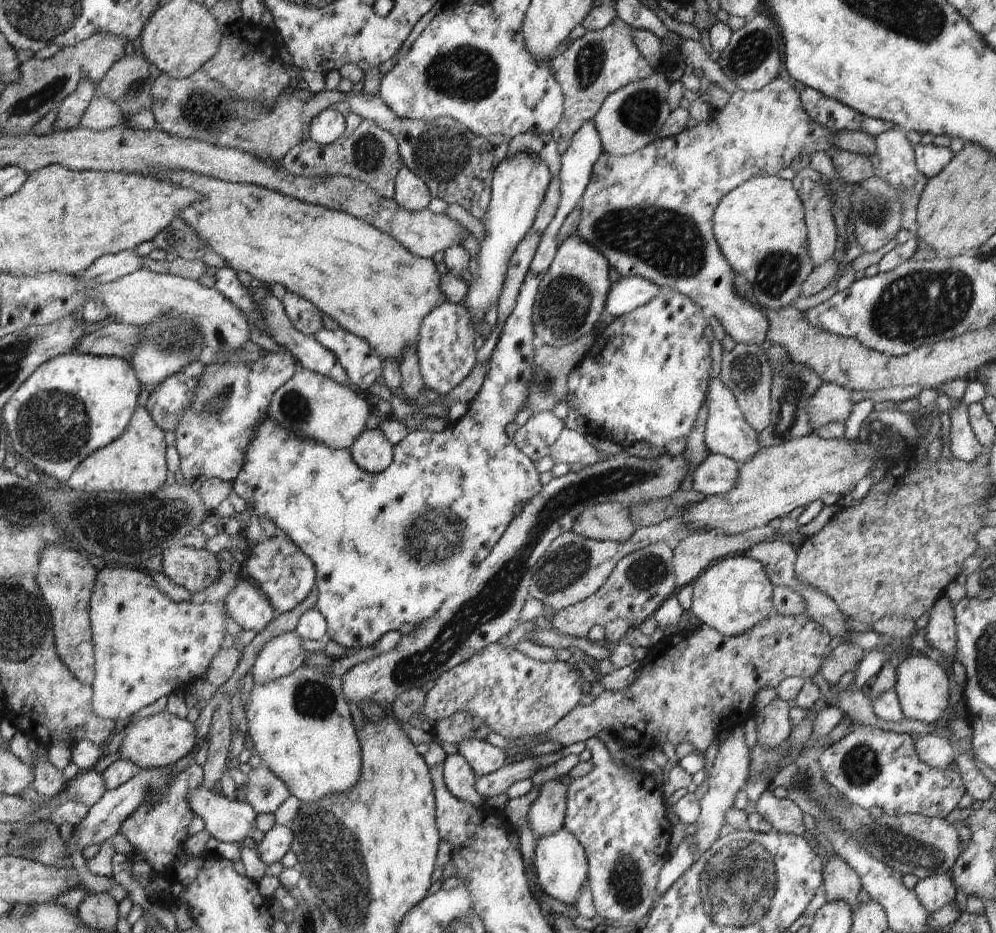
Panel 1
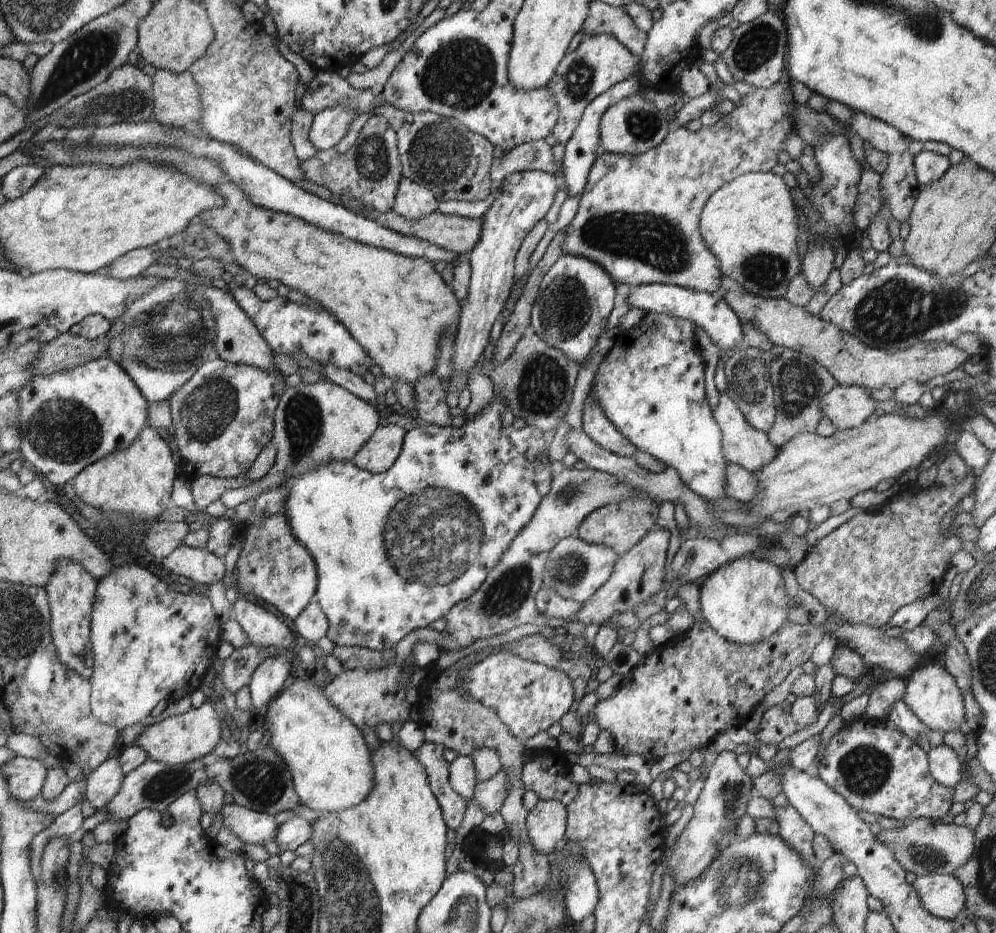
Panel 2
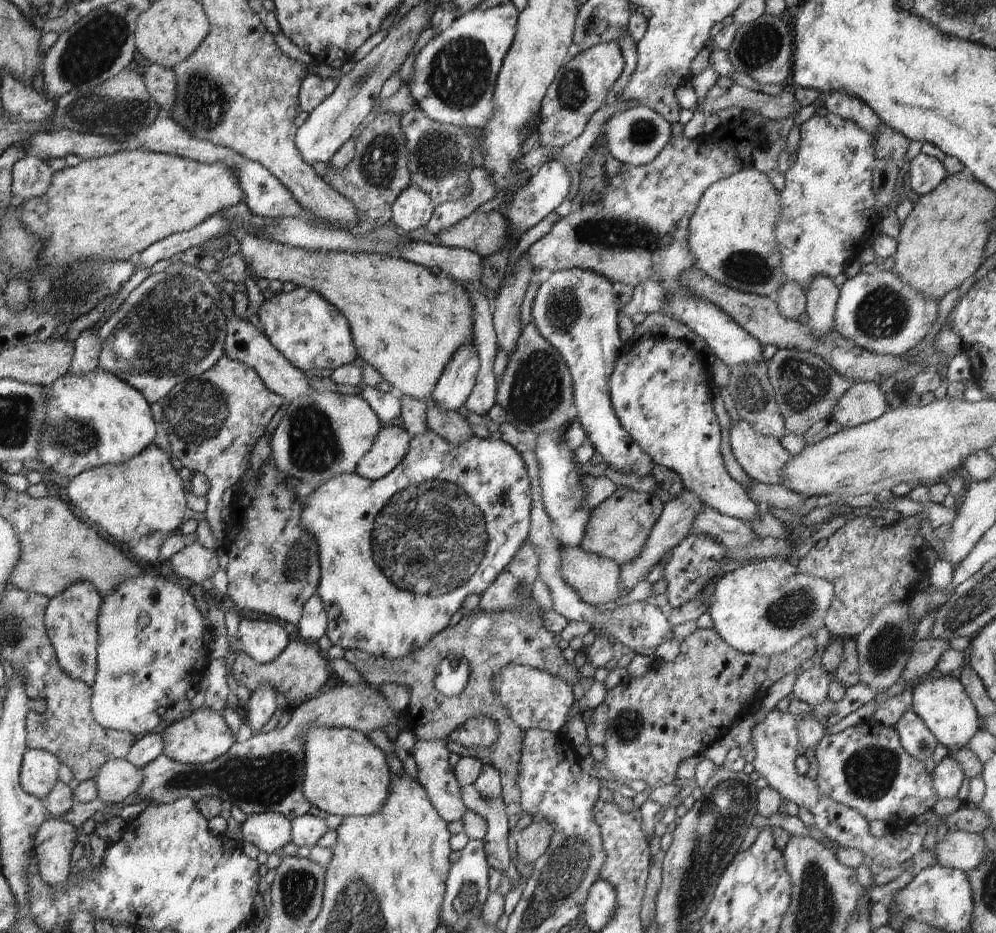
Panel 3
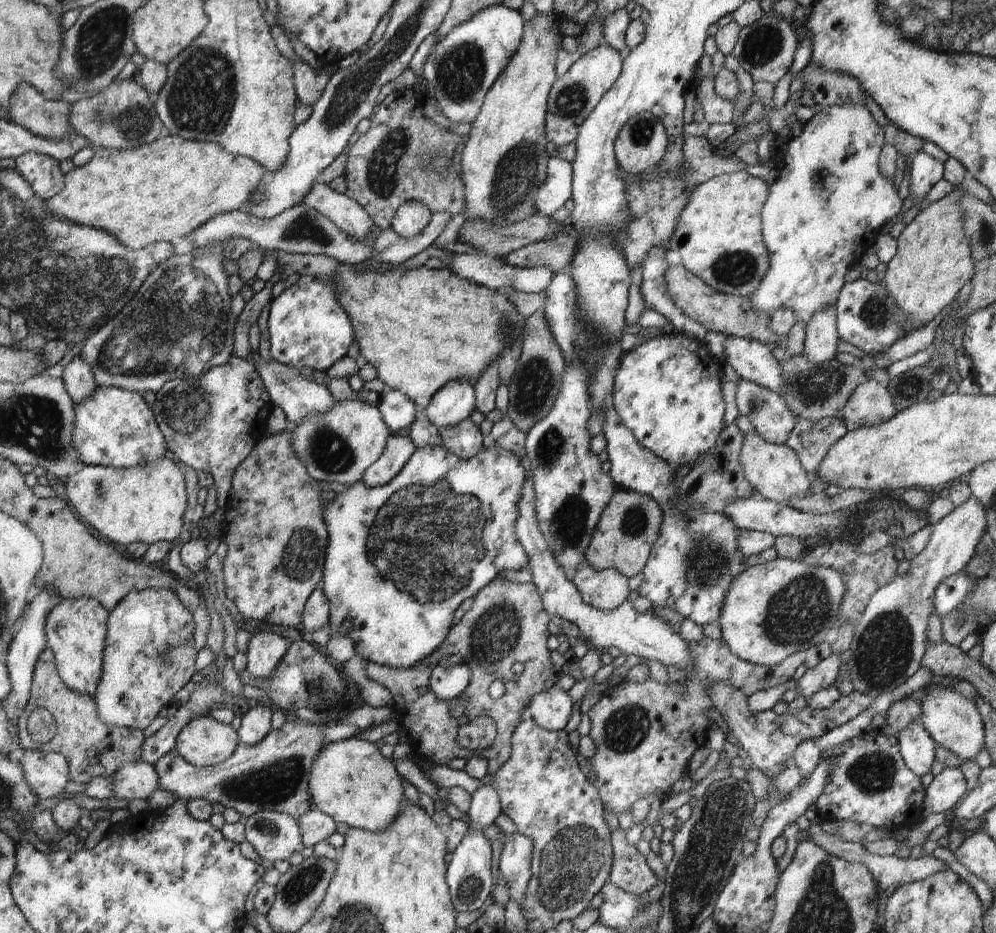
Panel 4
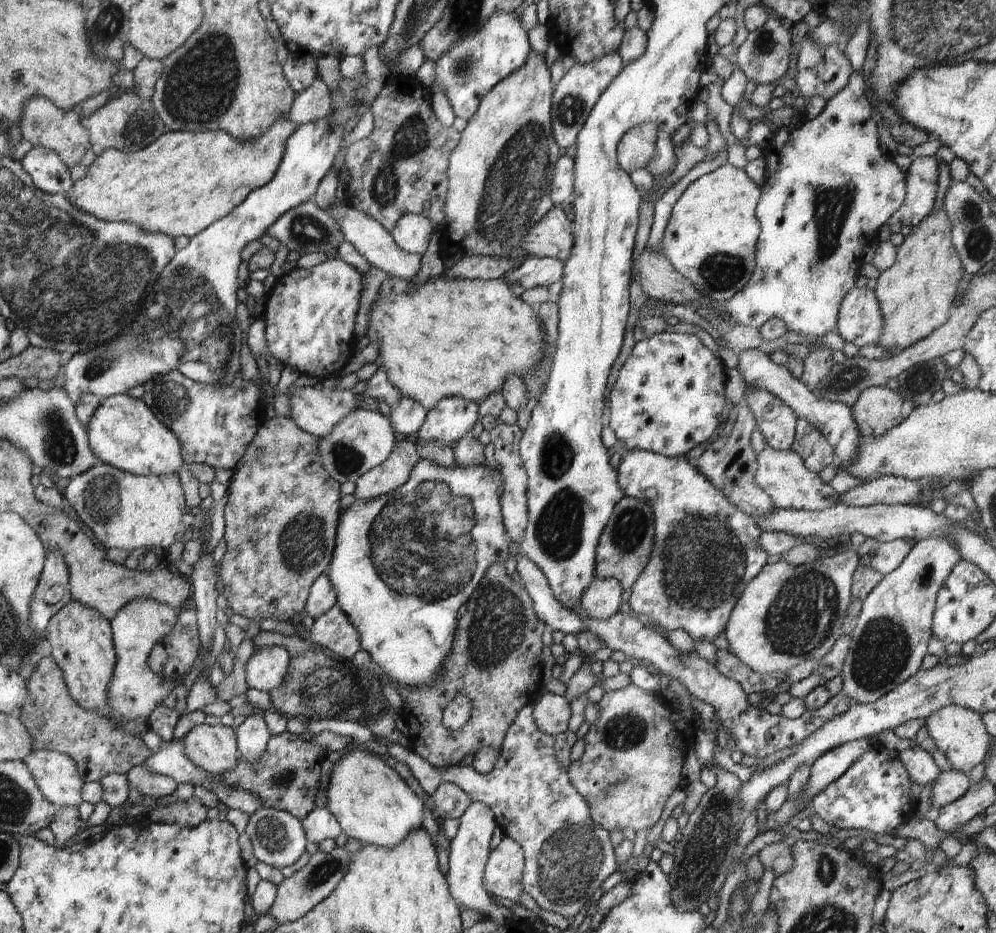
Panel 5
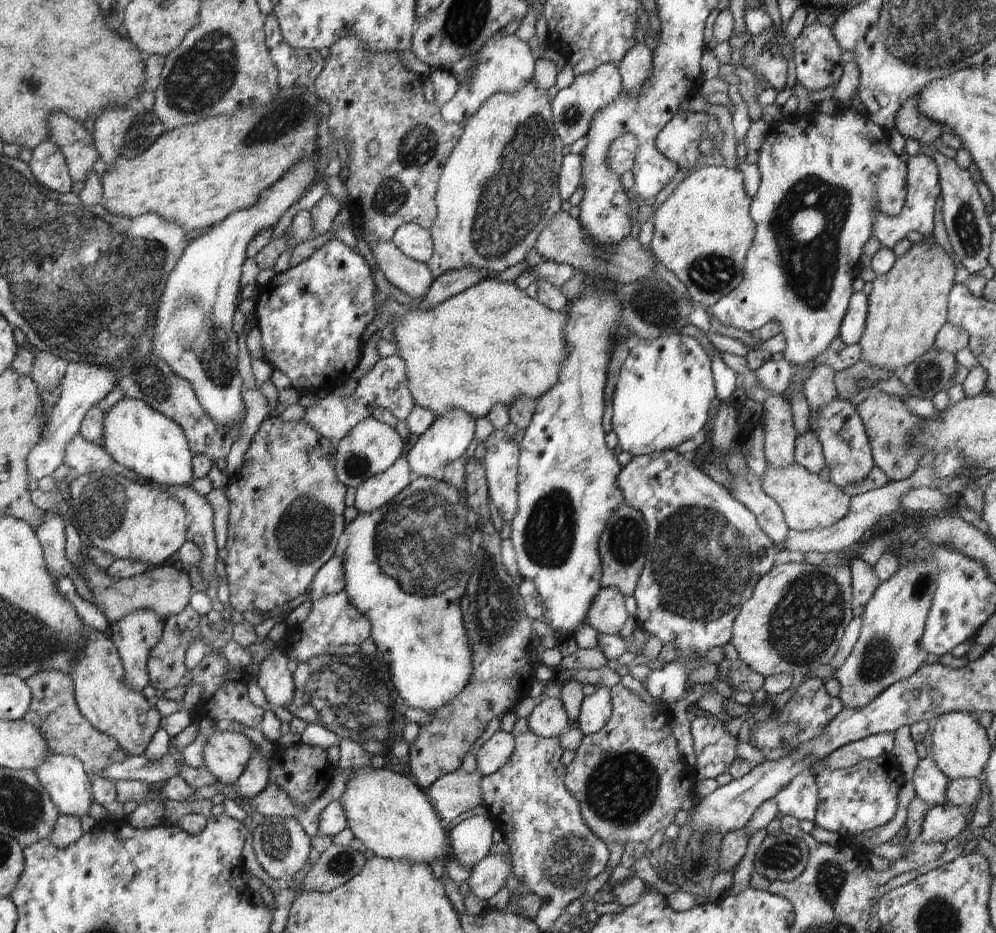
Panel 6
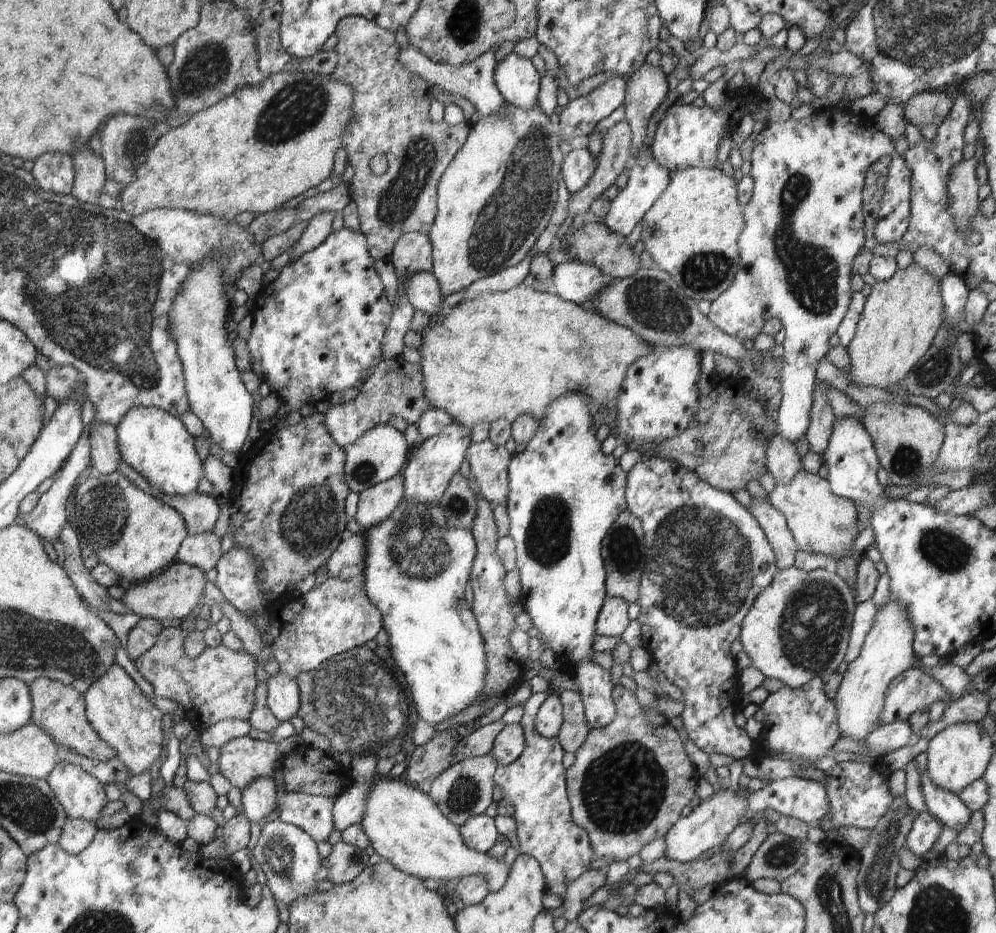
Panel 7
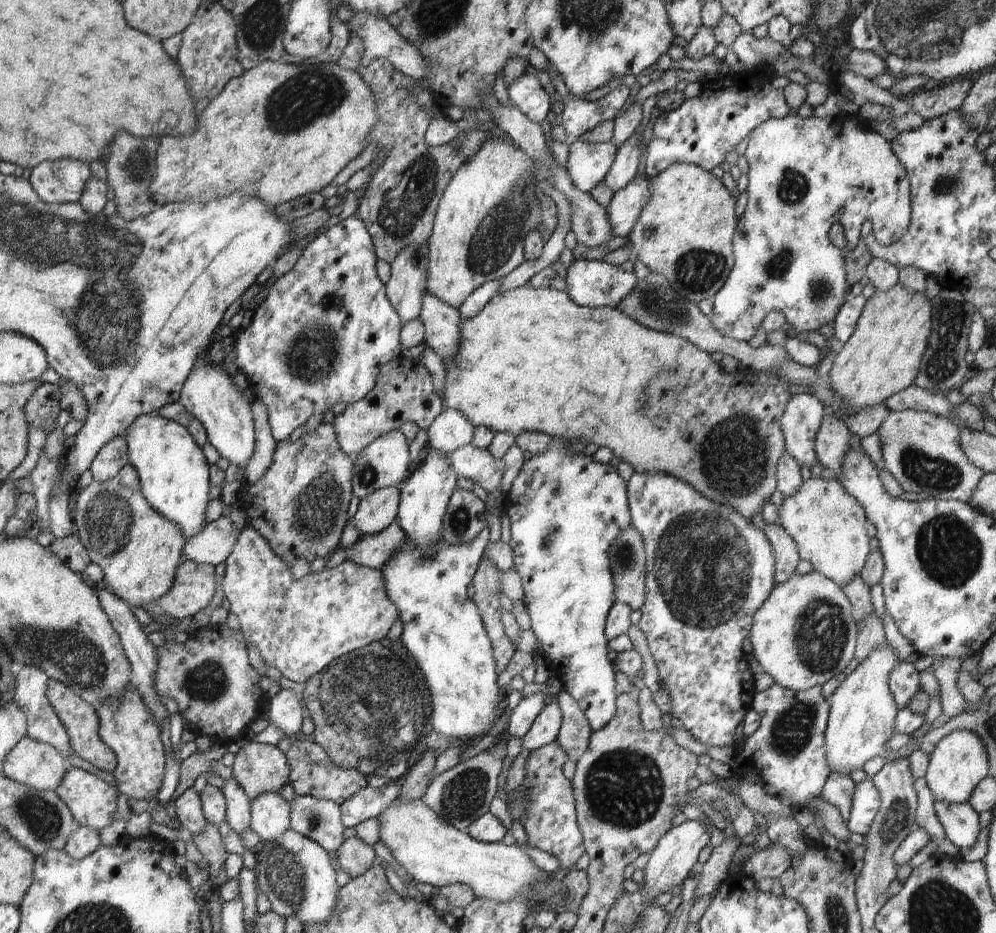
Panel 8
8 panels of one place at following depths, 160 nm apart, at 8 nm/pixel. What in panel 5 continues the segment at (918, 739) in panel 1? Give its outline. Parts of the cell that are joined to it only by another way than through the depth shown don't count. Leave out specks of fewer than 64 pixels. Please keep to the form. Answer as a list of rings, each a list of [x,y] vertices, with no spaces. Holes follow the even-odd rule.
[[[956,769],[941,771],[940,776],[933,784],[932,794],[930,795],[934,812],[964,796],[971,783],[970,775],[965,772]]]

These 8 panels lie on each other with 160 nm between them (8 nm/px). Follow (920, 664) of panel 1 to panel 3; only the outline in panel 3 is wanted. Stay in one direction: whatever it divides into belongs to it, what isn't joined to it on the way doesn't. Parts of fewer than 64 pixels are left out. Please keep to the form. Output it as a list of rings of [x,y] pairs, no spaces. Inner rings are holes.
[[[956,674],[941,675],[940,677],[928,675],[917,680],[912,686],[912,690],[911,711],[924,721],[927,729],[946,748],[965,747],[970,738],[980,730],[978,728],[979,714]]]

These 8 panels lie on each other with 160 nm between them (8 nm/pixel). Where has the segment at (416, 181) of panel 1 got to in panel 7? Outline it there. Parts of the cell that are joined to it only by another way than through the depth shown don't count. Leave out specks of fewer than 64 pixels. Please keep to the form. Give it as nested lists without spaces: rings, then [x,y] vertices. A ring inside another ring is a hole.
[[[409,232],[395,242],[389,258],[400,280],[396,304],[406,301],[403,298],[401,284],[415,272],[431,272],[433,267],[432,245],[428,235],[421,232]]]

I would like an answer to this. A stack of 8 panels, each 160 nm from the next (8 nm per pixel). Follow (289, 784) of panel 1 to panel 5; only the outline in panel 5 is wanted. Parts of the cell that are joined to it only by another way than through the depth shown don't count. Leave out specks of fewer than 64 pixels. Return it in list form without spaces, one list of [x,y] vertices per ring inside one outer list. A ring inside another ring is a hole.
[[[347,748],[345,753],[336,762],[329,776],[329,787],[326,798],[328,810],[336,817],[341,829],[348,837],[356,838],[366,845],[376,845],[391,849],[405,839],[414,829],[422,829],[422,814],[424,802],[416,796],[408,784],[394,770],[398,761],[390,756],[386,761],[368,750]]]

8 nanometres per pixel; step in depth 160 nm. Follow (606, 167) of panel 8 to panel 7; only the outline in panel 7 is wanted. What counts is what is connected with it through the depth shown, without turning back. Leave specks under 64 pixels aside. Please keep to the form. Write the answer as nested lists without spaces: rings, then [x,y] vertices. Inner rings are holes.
[[[588,148],[573,150],[563,158],[560,176],[570,194],[582,190],[592,178],[597,167],[595,159]]]

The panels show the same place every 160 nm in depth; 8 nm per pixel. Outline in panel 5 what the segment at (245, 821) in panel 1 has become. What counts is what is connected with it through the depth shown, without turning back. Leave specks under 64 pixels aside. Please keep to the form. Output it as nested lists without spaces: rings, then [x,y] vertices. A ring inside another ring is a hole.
[[[262,806],[249,816],[249,820],[244,825],[244,831],[250,837],[253,846],[254,856],[265,862],[264,864],[283,869],[294,864],[305,852],[307,836],[304,832],[301,821],[290,812],[279,811],[278,809],[267,809]]]

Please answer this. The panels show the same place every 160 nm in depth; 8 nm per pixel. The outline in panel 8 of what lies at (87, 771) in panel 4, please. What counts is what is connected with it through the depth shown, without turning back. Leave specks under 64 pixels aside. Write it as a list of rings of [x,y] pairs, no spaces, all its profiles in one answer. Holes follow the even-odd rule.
[[[59,678],[58,680],[49,679],[46,696],[67,730],[73,752],[80,758],[88,760],[92,766],[100,768],[104,772],[113,772],[117,765],[117,756],[100,738],[99,720],[94,708],[84,702],[77,694],[74,694],[74,691]]]

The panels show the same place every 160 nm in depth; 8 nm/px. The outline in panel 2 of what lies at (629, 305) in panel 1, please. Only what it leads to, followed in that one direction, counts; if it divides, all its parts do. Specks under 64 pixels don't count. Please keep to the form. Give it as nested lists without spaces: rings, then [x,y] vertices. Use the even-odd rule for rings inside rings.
[[[650,283],[631,286],[625,302],[631,308],[640,308],[646,313],[669,314],[673,317],[682,317],[692,321],[697,328],[704,329],[720,350],[732,347],[734,351],[742,349],[743,332],[738,315],[730,308],[730,305],[720,295],[704,292],[696,292],[678,285],[665,285],[662,283]]]

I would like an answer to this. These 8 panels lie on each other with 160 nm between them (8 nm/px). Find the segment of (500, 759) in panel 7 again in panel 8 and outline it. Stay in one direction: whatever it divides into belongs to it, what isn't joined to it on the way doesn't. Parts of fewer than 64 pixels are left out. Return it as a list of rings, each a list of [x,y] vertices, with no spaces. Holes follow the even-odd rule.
[[[543,693],[522,698],[521,702],[512,710],[508,720],[508,734],[514,738],[524,738],[530,730],[535,716],[540,714],[542,707],[546,704],[548,696]]]

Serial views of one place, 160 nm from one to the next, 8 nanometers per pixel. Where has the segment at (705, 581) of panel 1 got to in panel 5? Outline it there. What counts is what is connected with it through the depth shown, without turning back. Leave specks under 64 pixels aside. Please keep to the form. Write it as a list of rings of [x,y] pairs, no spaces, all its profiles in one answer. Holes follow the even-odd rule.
[[[852,550],[837,555],[816,559],[801,565],[789,565],[780,560],[765,564],[765,567],[746,585],[727,620],[724,636],[728,639],[729,651],[746,666],[764,675],[788,672],[803,662],[819,662],[830,652],[833,644],[842,636],[842,626],[847,618],[851,600],[851,584],[860,557]]]

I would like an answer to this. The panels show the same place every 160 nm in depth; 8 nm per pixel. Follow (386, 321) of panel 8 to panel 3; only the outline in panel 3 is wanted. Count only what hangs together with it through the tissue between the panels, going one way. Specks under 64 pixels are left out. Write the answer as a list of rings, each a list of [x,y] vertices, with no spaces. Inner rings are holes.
[[[296,287],[289,293],[282,292],[264,299],[257,315],[262,324],[262,333],[272,346],[303,372],[311,368],[334,370],[351,365],[358,358],[346,317],[333,304],[309,288]]]

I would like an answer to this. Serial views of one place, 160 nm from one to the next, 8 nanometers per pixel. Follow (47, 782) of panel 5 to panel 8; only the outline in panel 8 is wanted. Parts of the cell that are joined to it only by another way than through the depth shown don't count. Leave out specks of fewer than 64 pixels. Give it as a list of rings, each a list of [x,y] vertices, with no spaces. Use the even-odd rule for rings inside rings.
[[[71,765],[66,769],[55,793],[70,809],[77,826],[87,826],[98,832],[112,822],[114,811],[117,810],[118,799],[116,787],[111,786],[84,769]]]

